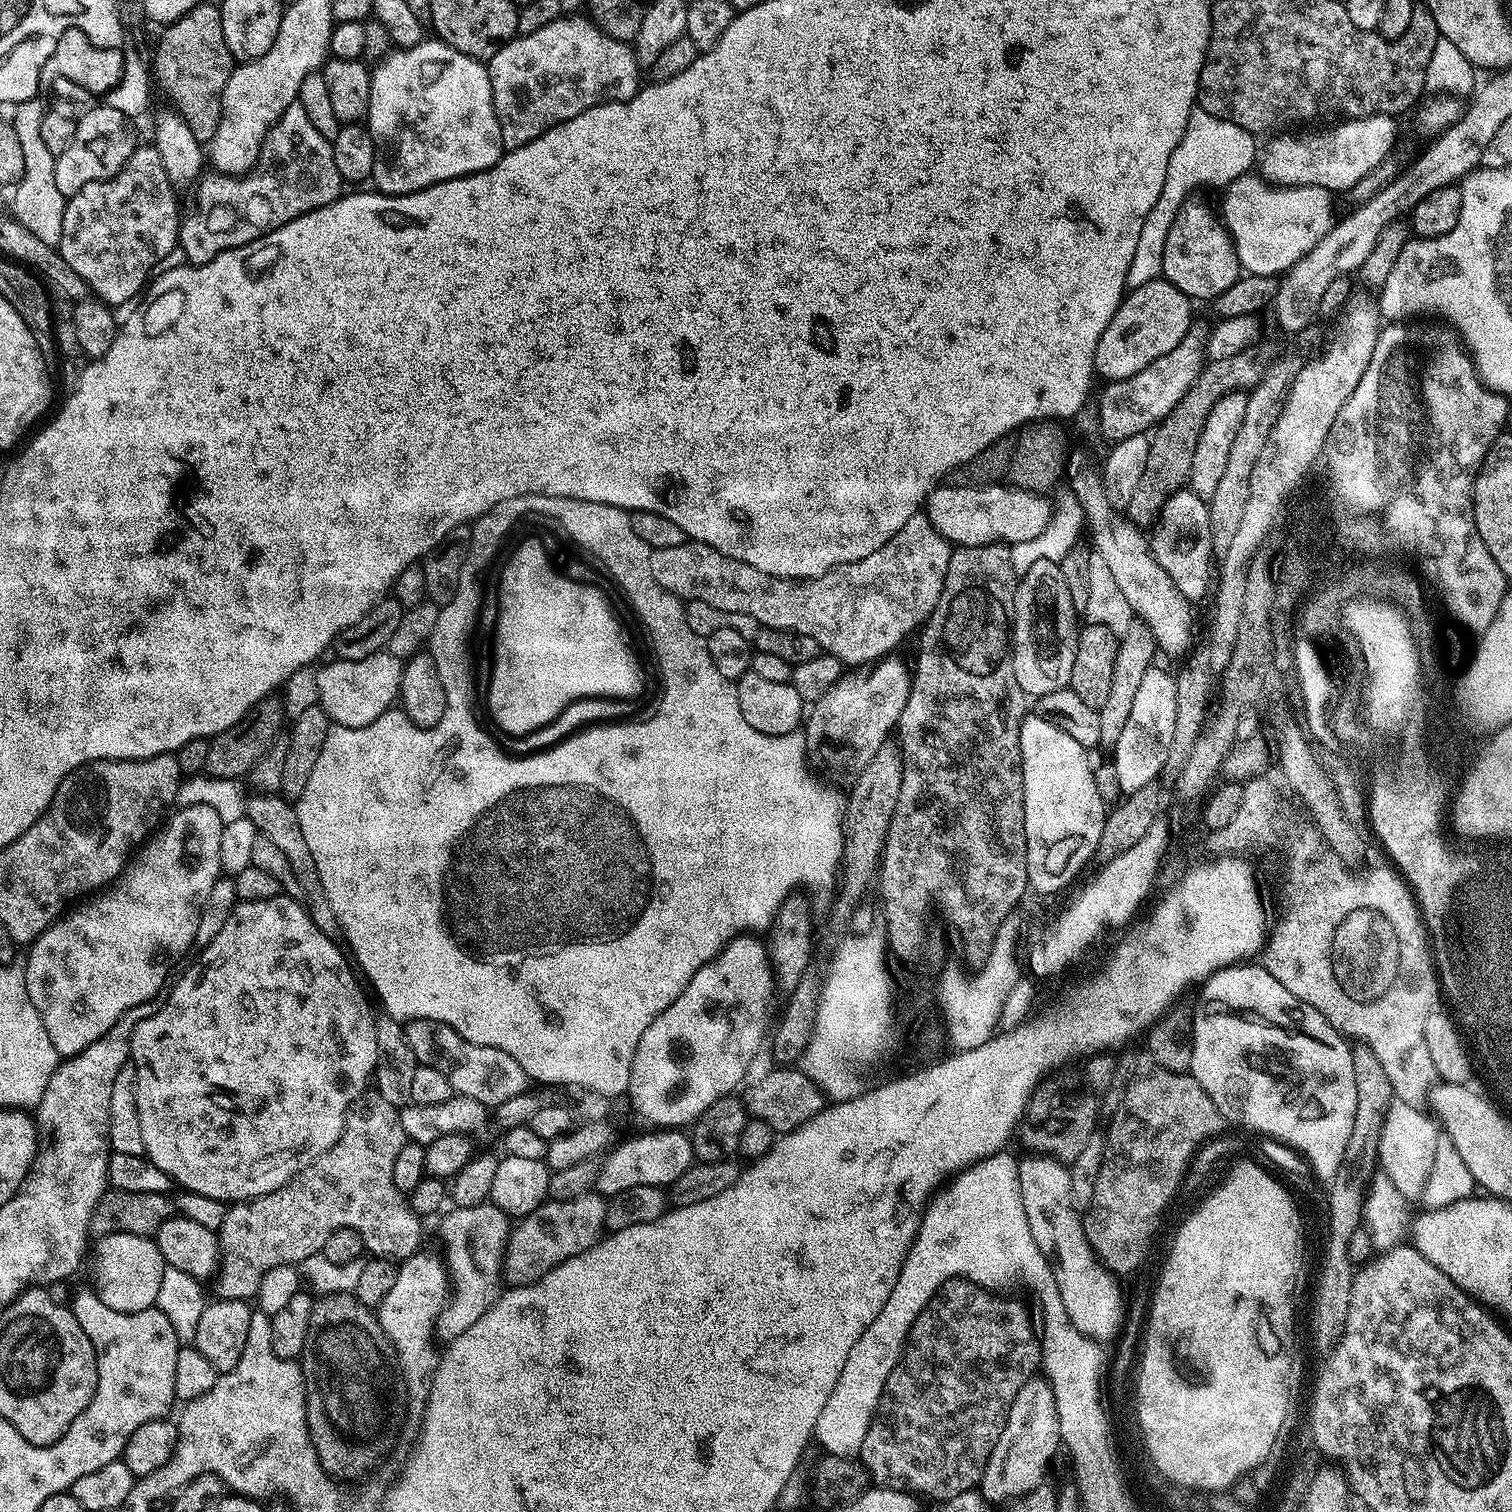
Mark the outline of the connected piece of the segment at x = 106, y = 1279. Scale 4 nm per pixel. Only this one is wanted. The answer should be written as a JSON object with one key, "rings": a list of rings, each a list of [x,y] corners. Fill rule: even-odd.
{"rings":[[[130,1234],[101,1236],[93,1245],[93,1254],[92,1288],[110,1310],[138,1313],[155,1305],[167,1264],[151,1237]]]}

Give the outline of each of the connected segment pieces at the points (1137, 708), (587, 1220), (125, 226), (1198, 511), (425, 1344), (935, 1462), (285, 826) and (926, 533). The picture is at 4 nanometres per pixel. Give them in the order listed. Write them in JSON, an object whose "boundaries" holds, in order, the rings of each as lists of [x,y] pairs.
{"boundaries":[[[[1159,666],[1148,669],[1138,685],[1134,707],[1126,727],[1114,745],[1114,763],[1118,772],[1118,786],[1121,793],[1129,794],[1142,790],[1142,786],[1153,783],[1159,772],[1165,771],[1170,750],[1170,738],[1174,738],[1174,710],[1176,709],[1176,681],[1173,673],[1163,672]]],[[[595,1191],[573,1200],[545,1200],[529,1216],[519,1221],[520,1226],[518,1224],[509,1237],[506,1254],[507,1283],[519,1286],[538,1282],[562,1262],[599,1244],[606,1232],[609,1207],[609,1201]]],[[[138,146],[117,176],[102,182],[90,182],[82,186],[78,194],[67,197],[58,249],[95,299],[117,306],[145,291],[158,262],[178,246],[182,208],[176,205],[175,191],[177,189],[166,174],[166,166],[162,166],[162,158],[155,146]]],[[[1181,490],[1169,496],[1161,506],[1150,530],[1150,551],[1152,557],[1170,574],[1174,586],[1182,590],[1189,602],[1197,602],[1204,596],[1204,587],[1209,587],[1214,572],[1214,557],[1211,542],[1206,538],[1210,530],[1208,505],[1191,490]]],[[[419,1250],[399,1261],[396,1274],[394,1286],[378,1307],[378,1319],[404,1371],[412,1410],[423,1413],[430,1398],[432,1379],[440,1366],[441,1353],[438,1348],[436,1352],[436,1321],[450,1301],[450,1273],[441,1257],[439,1260],[434,1253]]],[[[963,1278],[948,1280],[930,1298],[927,1306],[921,1310],[917,1320],[908,1334],[908,1343],[904,1348],[904,1355],[890,1372],[886,1379],[885,1388],[882,1390],[880,1401],[877,1404],[876,1412],[873,1414],[869,1429],[866,1431],[866,1438],[862,1441],[859,1463],[862,1465],[867,1479],[873,1485],[882,1488],[892,1488],[894,1491],[911,1493],[916,1498],[929,1496],[935,1502],[943,1502],[954,1498],[963,1492],[973,1491],[979,1485],[986,1470],[987,1460],[994,1450],[995,1443],[998,1442],[999,1435],[1002,1434],[1003,1427],[1006,1426],[1007,1415],[1014,1403],[1014,1398],[1022,1389],[1024,1383],[1033,1379],[1032,1372],[1041,1367],[1040,1362],[1040,1341],[1037,1331],[1034,1329],[1034,1322],[1028,1318],[1027,1312],[1018,1304],[1006,1300],[998,1300],[989,1291],[977,1288],[974,1284],[969,1284]]],[[[256,790],[245,799],[244,816],[259,829],[259,835],[274,842],[274,846],[278,846],[278,850],[282,850],[282,854],[286,854],[286,859],[290,861],[290,870],[294,870],[294,879],[298,882],[298,886],[302,886],[302,903],[308,909],[308,916],[316,923],[318,930],[322,930],[322,934],[326,934],[326,938],[330,938],[330,942],[334,942],[334,946],[338,946],[342,950],[347,949],[348,939],[344,928],[338,922],[338,918],[322,890],[322,880],[318,878],[314,858],[306,847],[306,838],[302,838],[295,807],[283,795]]],[[[918,511],[912,515],[910,522],[906,522],[906,526],[902,526],[902,530],[898,530],[898,534],[894,534],[894,538],[890,538],[890,542],[886,542],[886,546],[882,546],[882,550],[874,550],[870,558],[862,558],[858,562],[834,568],[816,580],[787,580],[781,576],[762,574],[762,570],[754,570],[754,566],[746,562],[738,562],[710,546],[695,542],[670,546],[667,550],[652,549],[650,574],[654,574],[658,586],[679,596],[685,602],[710,602],[710,606],[718,606],[718,610],[750,614],[765,628],[781,628],[794,630],[798,634],[810,634],[810,638],[818,642],[821,650],[838,657],[846,666],[868,663],[871,665],[895,653],[892,651],[932,615],[944,589],[946,570],[950,566],[953,551],[953,545],[949,544],[946,538],[942,538],[938,530],[934,530],[927,515]]]]}

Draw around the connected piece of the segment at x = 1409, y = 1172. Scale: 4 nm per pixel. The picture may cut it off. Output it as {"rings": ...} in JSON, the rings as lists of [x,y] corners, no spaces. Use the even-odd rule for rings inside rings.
{"rings":[[[1393,1099],[1380,1130],[1379,1167],[1382,1169],[1383,1175],[1388,1176],[1390,1182],[1394,1182],[1398,1192],[1410,1202],[1421,1199],[1431,1166],[1434,1164],[1435,1147],[1441,1133],[1437,1121],[1427,1111],[1424,1113],[1419,1112],[1420,1110],[1417,1105]]]}

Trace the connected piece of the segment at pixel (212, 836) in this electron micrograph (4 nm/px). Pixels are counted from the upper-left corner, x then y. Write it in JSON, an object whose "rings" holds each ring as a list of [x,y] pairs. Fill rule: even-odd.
{"rings":[[[186,806],[173,811],[111,884],[76,906],[81,908],[65,911],[27,949],[28,965],[22,968],[26,990],[60,1057],[76,1056],[86,1050],[86,1046],[98,1042],[126,1010],[157,999],[159,992],[165,991],[172,967],[188,951],[193,951],[202,906],[214,882],[221,879],[219,847],[224,825],[210,806]]]}

